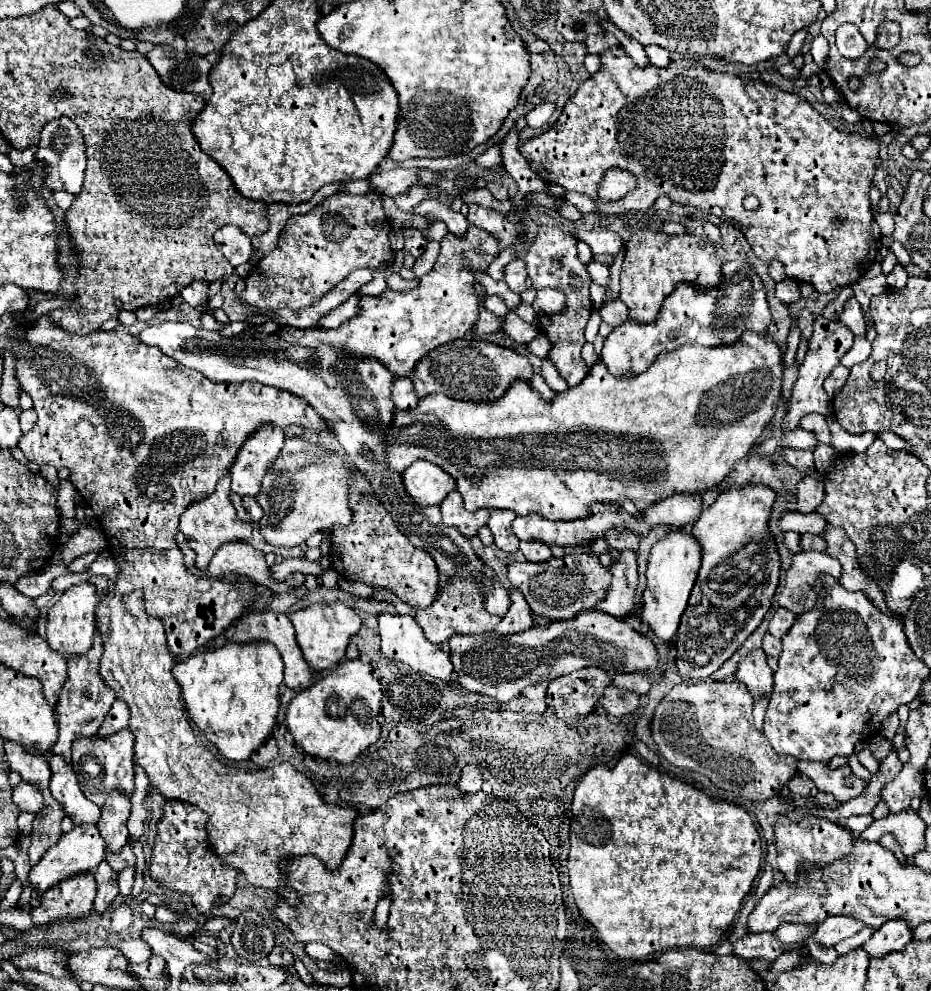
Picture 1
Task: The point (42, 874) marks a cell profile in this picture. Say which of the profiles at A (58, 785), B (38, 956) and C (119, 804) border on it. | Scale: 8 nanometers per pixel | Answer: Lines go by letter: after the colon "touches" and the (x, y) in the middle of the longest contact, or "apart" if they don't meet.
A: touches (85, 822)
B: apart
C: touches (101, 836)

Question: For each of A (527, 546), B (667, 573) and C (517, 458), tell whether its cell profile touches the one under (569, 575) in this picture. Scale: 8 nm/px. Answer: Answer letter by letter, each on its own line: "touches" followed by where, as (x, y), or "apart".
A: touches (538, 561)
B: apart
C: apart

